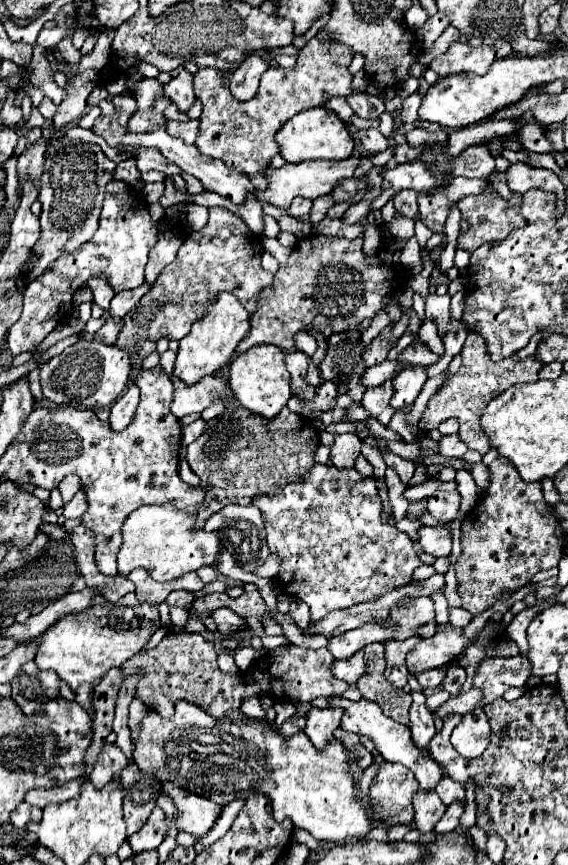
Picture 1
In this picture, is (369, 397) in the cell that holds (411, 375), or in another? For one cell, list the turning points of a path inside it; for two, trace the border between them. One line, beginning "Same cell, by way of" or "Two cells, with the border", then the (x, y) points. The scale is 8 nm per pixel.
Two cells, with the border (392, 378), (394, 393), (389, 405), (391, 405), (391, 407), (395, 409), (395, 411)

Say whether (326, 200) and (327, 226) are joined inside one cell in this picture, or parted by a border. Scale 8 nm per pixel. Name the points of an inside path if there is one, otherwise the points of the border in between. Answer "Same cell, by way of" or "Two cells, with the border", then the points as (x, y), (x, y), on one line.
Two cells, with the border (311, 228), (316, 227), (326, 217)

